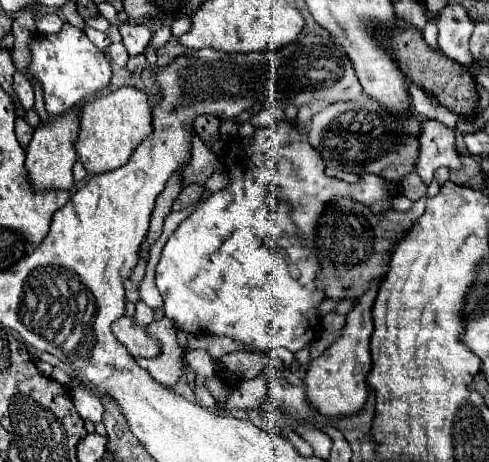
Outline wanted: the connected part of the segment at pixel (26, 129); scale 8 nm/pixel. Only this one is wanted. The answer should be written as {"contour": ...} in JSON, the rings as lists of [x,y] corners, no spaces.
{"contour":[[[18,118],[16,120],[16,136],[18,136],[18,142],[22,144],[22,148],[28,148],[32,134],[34,134],[34,128],[24,118]]]}

